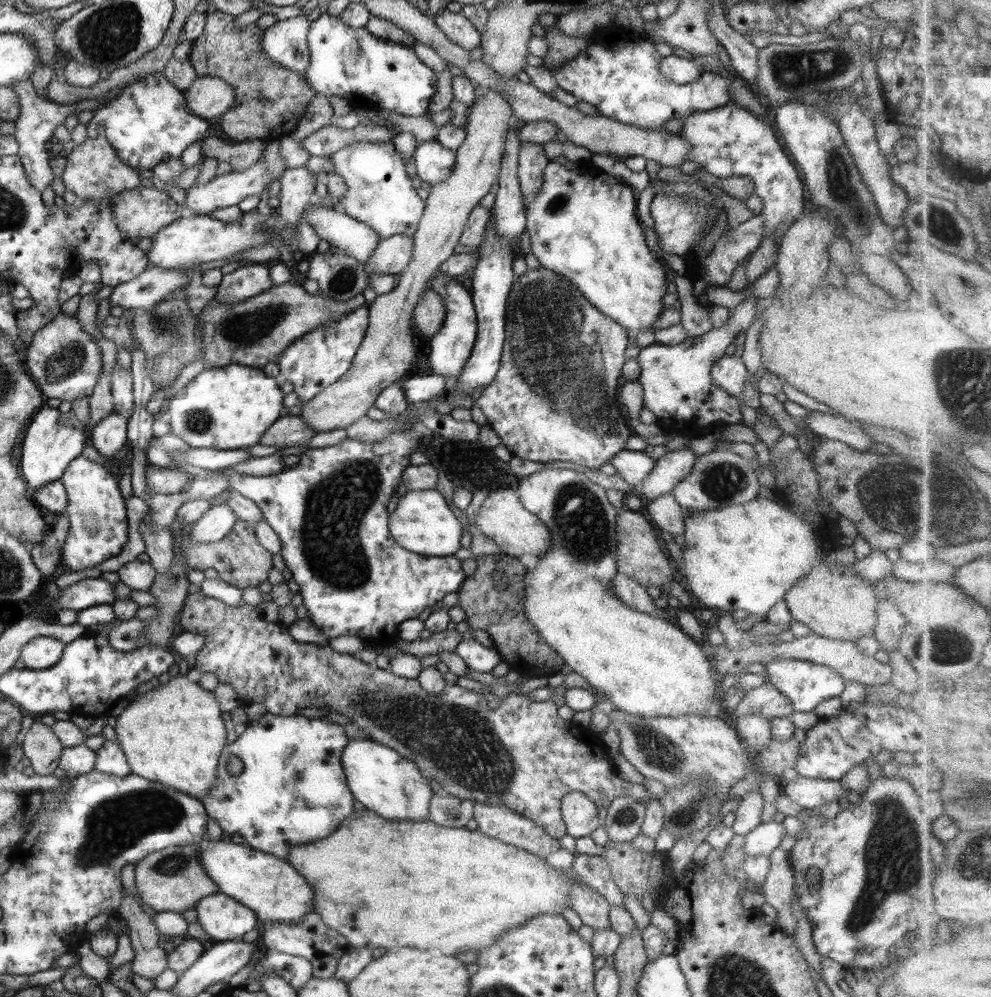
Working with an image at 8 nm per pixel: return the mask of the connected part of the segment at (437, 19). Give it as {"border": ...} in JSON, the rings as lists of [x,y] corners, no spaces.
{"border":[[[445,9],[435,14],[433,21],[452,42],[466,50],[481,46],[481,32],[462,13]]]}

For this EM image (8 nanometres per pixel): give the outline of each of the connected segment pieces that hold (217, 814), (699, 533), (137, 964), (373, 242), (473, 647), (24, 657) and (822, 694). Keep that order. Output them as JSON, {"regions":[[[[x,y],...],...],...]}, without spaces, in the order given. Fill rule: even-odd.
{"regions":[[[[264,714],[262,718],[257,720],[249,720],[245,731],[240,734],[240,736],[231,744],[227,744],[220,755],[220,760],[217,766],[217,782],[213,786],[213,789],[204,800],[202,804],[204,805],[205,811],[208,813],[210,818],[216,820],[216,822],[221,826],[223,832],[233,834],[237,832],[242,838],[244,838],[244,844],[250,846],[254,850],[260,850],[265,854],[272,854],[281,860],[286,861],[286,855],[290,851],[291,846],[300,846],[302,844],[308,844],[309,842],[314,842],[318,838],[326,838],[330,836],[342,820],[350,817],[354,812],[354,797],[349,789],[346,775],[342,766],[341,756],[344,747],[348,744],[349,738],[346,734],[345,728],[340,726],[340,724],[332,724],[328,720],[322,718],[306,718],[302,715],[274,715],[274,714]],[[235,756],[241,760],[243,764],[243,771],[238,774],[233,775],[229,773],[227,764],[229,758]]],[[[759,496],[750,502],[714,510],[684,510],[683,519],[685,531],[682,534],[683,559],[680,564],[684,568],[676,569],[679,572],[684,570],[690,593],[696,596],[700,604],[720,613],[738,609],[766,620],[769,610],[784,601],[786,591],[808,575],[817,562],[819,544],[814,526],[791,511],[788,504],[780,502],[779,498],[772,500]]],[[[125,891],[117,914],[126,920],[134,951],[131,970],[153,981],[167,968],[166,950],[160,947],[160,933],[152,916],[145,913],[134,897]]],[[[316,200],[311,201],[304,214],[310,228],[321,240],[337,248],[339,254],[355,258],[366,268],[377,244],[380,243],[380,237],[374,229],[342,211],[324,208]]],[[[463,639],[455,654],[464,659],[467,668],[478,672],[491,672],[494,666],[503,660],[494,647],[487,648],[476,639]]],[[[37,637],[20,651],[19,659],[34,670],[52,668],[64,656],[65,644],[60,639]]],[[[774,658],[765,662],[764,668],[768,682],[780,689],[790,700],[794,712],[812,712],[816,706],[827,698],[838,696],[847,683],[844,677],[827,666],[814,664],[806,660],[790,660],[790,658]]]]}

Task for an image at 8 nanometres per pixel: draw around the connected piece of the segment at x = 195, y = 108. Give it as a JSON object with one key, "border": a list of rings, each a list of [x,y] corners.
{"border":[[[200,76],[184,91],[190,112],[202,119],[221,117],[234,104],[234,88],[221,78]]]}

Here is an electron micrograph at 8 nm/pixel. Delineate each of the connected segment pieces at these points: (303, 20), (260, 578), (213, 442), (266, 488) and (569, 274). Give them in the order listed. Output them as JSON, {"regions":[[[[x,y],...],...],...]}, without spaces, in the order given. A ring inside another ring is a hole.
{"regions":[[[[302,12],[264,29],[261,47],[266,56],[280,66],[304,75],[310,60],[307,43],[310,23]]],[[[238,519],[232,530],[221,541],[209,543],[193,543],[188,538],[188,531],[190,531],[190,527],[181,530],[180,535],[176,537],[176,540],[182,539],[181,548],[185,552],[185,563],[188,569],[199,570],[203,573],[209,569],[216,570],[218,578],[240,590],[247,587],[258,587],[269,579],[269,573],[274,569],[273,554],[258,542],[251,523]]],[[[229,364],[205,368],[166,402],[162,412],[171,432],[191,448],[230,451],[258,444],[266,430],[284,416],[284,397],[279,379],[270,378],[260,369]]],[[[395,428],[388,434],[386,438],[377,440],[376,442],[358,442],[356,440],[344,439],[336,445],[326,446],[323,448],[311,448],[302,453],[301,459],[291,467],[286,467],[282,471],[266,476],[249,475],[234,471],[230,473],[229,489],[239,492],[242,496],[254,501],[261,509],[265,521],[278,533],[282,541],[281,555],[286,564],[286,568],[292,573],[292,578],[300,587],[299,594],[303,598],[304,608],[308,610],[308,620],[316,625],[326,636],[326,640],[333,640],[339,636],[355,636],[360,638],[364,643],[373,644],[373,646],[386,647],[381,645],[382,637],[397,637],[399,625],[404,620],[418,619],[420,613],[426,608],[436,607],[438,601],[442,601],[448,593],[456,593],[466,578],[460,559],[454,555],[445,557],[422,556],[406,550],[398,544],[398,541],[390,534],[389,531],[389,514],[388,502],[392,498],[392,494],[397,492],[397,487],[401,484],[401,476],[405,468],[410,466],[409,454],[417,449],[420,444],[420,434],[423,429],[417,428]]],[[[590,159],[550,161],[542,176],[541,190],[525,209],[525,229],[530,235],[531,253],[542,266],[574,283],[591,305],[630,334],[653,330],[654,322],[665,310],[662,296],[667,293],[669,276],[666,264],[646,243],[644,228],[637,215],[638,193],[617,177],[604,173]]]]}

